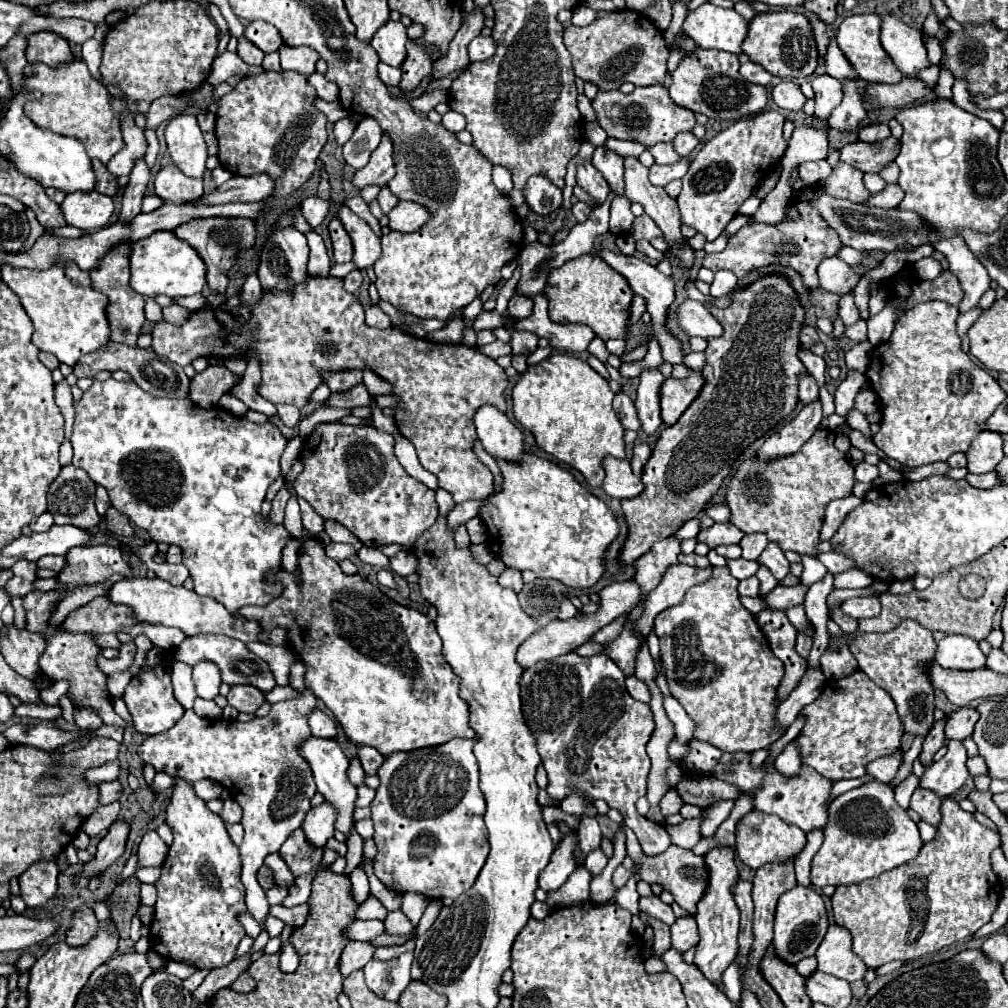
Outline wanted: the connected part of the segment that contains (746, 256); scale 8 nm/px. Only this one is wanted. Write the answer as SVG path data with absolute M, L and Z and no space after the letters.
M795 194L787 208L785 208L785 218L779 224L759 224L751 222L749 226L743 226L737 234L733 234L727 242L727 248L717 254L705 254L703 266L719 272L719 270L729 270L741 280L747 276L751 270L757 270L761 266L769 264L781 264L781 266L791 266L803 280L803 286L809 290L819 288L817 280L817 266L821 264L823 258L837 256L839 250L843 248L837 232L827 226L827 222L815 212L815 208L809 206L809 198L803 198Z

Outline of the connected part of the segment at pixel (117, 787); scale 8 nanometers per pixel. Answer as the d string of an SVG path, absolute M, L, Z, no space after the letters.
M111 780L111 782L101 782L99 784L99 794L101 794L101 804L111 804L115 800L121 798L121 792L123 792L123 786L119 780Z

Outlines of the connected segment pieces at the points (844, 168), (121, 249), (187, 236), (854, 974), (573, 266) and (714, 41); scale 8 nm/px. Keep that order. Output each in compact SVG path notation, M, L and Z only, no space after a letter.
M843 162L833 166L833 172L825 180L819 180L813 198L817 198L821 192L833 198L847 198L857 204L865 204L871 198L871 192L863 186L863 172Z
M131 242L127 244L117 244L111 252L107 252L101 258L101 264L89 272L91 276L91 286L107 296L107 320L111 324L111 340L121 342L127 346L137 344L137 336L141 330L141 324L145 322L143 306L145 306L145 296L139 296L131 286L129 286L129 272L127 272L127 252L131 252Z
M197 218L187 224L181 224L173 230L181 240L187 240L207 264L207 286L225 294L227 272L237 262L239 252L245 252L257 242L257 224L249 218Z
M837 924L829 926L821 946L817 948L815 958L819 962L817 970L849 982L861 980L867 972L867 966L851 952L851 934Z
M583 254L565 262L561 268L551 270L543 296L549 300L551 320L559 324L589 324L601 340L627 336L627 318L633 292L627 286L627 280L615 272L601 256Z
M707 2L687 14L683 30L701 48L715 48L739 56L743 54L741 44L749 32L747 24L749 22L735 10L725 10Z

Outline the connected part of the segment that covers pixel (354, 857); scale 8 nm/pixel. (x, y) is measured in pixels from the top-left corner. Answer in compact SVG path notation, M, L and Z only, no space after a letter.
M355 827L351 830L351 836L346 840L347 844L347 864L343 872L345 876L350 875L355 867L359 865L363 856L363 839L357 834Z

